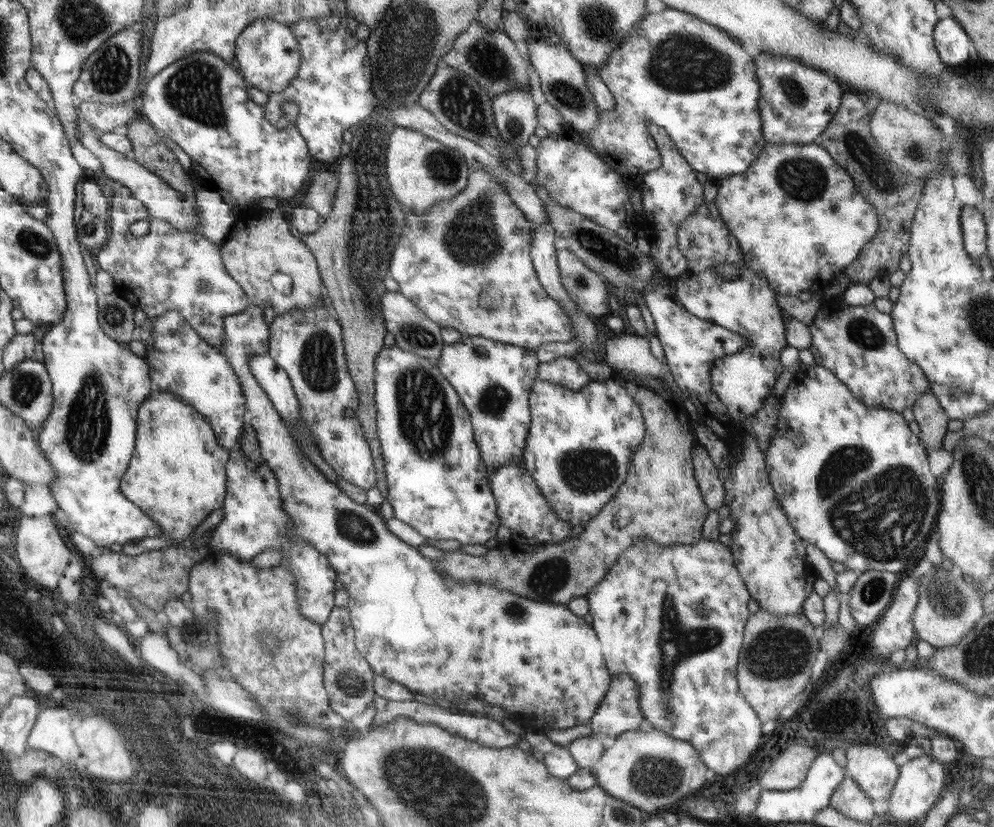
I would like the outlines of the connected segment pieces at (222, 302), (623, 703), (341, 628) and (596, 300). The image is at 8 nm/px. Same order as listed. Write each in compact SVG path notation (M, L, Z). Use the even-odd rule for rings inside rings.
M124 185L117 186L117 193L110 202L109 225L110 232L108 232L106 244L94 252L96 252L96 262L100 264L100 268L106 270L114 278L114 292L130 301L134 308L140 308L149 320L168 311L181 313L206 341L214 348L221 348L226 339L225 319L244 312L250 301L241 285L225 268L219 245L196 230L192 232L178 230L164 220L150 217L146 205L134 197L130 189ZM141 220L148 220L150 227L147 234L136 237L130 231L130 225Z
M617 674L613 683L609 684L610 696L602 702L598 716L590 719L590 726L595 733L601 732L608 736L621 735L623 732L646 729L645 717L641 713L641 698L638 685L632 676Z
M346 607L333 608L328 621L321 625L321 633L325 642L323 683L330 699L329 706L349 723L351 718L364 712L376 696L373 689L375 672L356 648L351 616Z
M569 249L557 250L561 280L580 310L594 316L609 314L606 282Z

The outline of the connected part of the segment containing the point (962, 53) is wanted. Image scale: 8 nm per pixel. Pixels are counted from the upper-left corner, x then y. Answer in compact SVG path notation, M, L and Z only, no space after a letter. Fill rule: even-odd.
M953 15L940 20L933 30L937 51L945 64L964 64L978 60L975 44L962 26L953 19Z

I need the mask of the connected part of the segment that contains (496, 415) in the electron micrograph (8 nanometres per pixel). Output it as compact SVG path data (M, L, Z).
M462 336L452 344L443 344L436 365L469 409L474 436L488 470L506 465L524 467L525 442L532 426L532 386L540 369L534 351L480 336Z

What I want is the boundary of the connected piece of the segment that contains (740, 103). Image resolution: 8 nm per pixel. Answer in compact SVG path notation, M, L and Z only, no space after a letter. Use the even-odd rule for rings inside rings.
M666 8L656 14L647 14L645 18L641 20L641 23L637 27L634 27L633 31L630 31L629 35L609 54L607 61L596 69L599 78L605 82L606 87L612 92L612 97L614 97L614 103L616 104L610 112L600 111L598 125L588 134L584 134L582 138L583 140L587 140L594 154L598 154L598 157L605 160L605 163L609 164L610 168L621 173L622 176L627 176L627 178L630 178L633 182L637 182L641 175L654 171L661 166L661 155L659 154L653 136L650 135L648 131L648 123L665 128L670 135L672 144L680 150L688 164L694 170L704 172L704 174L708 174L710 179L714 180L748 171L754 159L757 159L757 157L761 155L762 148L766 145L766 136L761 129L762 121L760 121L760 111L758 111L760 85L758 85L758 79L756 79L753 58L742 49L741 42L716 25L710 24L708 21L699 19L690 13L670 8Z

